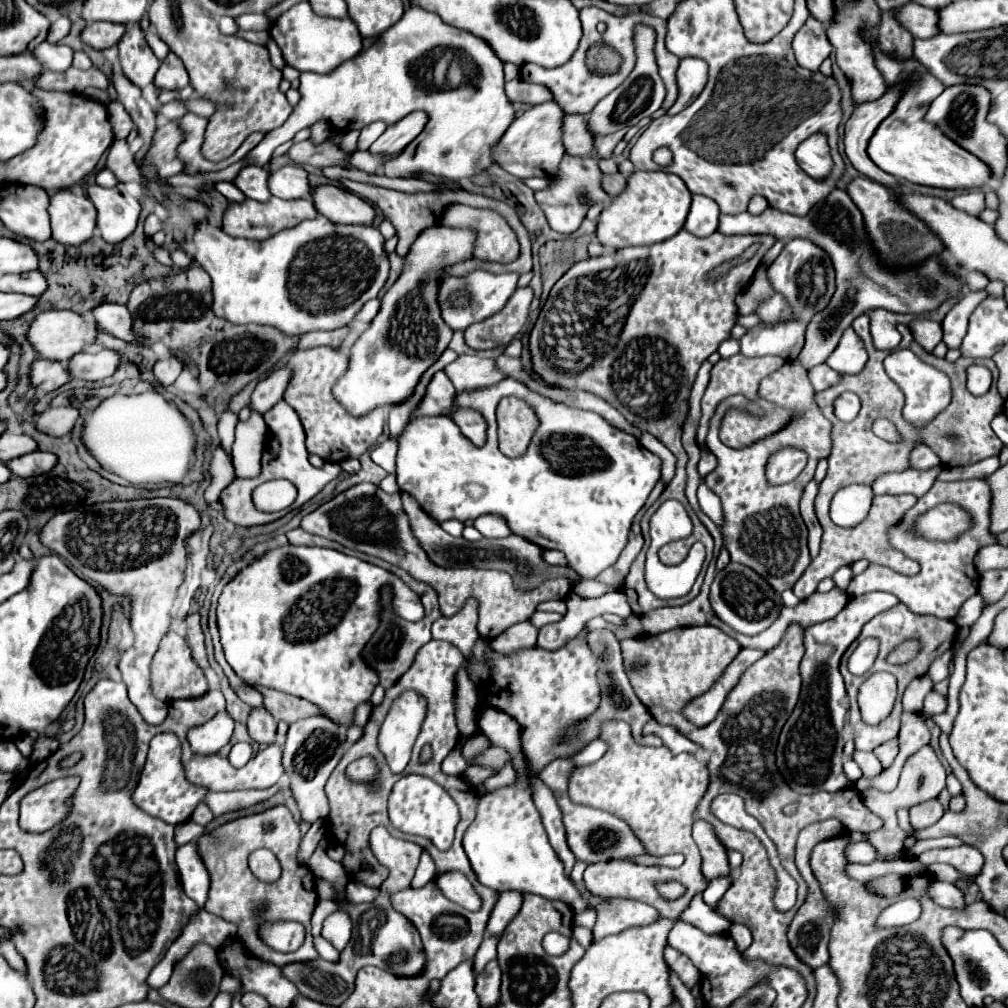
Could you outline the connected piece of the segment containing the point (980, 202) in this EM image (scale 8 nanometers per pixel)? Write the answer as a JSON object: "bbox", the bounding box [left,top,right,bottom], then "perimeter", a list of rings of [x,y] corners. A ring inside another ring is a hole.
{"bbox":[952,191,986,215],"perimeter":[[[966,191],[966,193],[960,193],[960,195],[956,195],[956,199],[954,199],[952,205],[956,209],[960,209],[960,211],[978,215],[986,207],[984,205],[984,193],[982,191]]]}

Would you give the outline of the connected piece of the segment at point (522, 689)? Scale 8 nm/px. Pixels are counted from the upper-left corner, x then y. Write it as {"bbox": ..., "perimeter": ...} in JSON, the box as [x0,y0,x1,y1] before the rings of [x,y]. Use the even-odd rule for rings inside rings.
{"bbox":[484,639,600,773],"perimeter":[[[572,639],[558,651],[546,651],[540,647],[524,649],[512,655],[490,651],[488,659],[492,663],[492,677],[488,687],[484,687],[486,701],[520,723],[524,753],[536,773],[552,759],[568,757],[568,753],[582,749],[584,743],[556,745],[554,739],[574,721],[590,715],[600,701],[596,659],[592,657],[588,645],[584,645],[584,639]]]}

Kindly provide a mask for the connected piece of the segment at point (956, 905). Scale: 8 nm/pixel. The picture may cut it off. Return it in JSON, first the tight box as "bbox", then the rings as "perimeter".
{"bbox":[926,881,964,909],"perimeter":[[[932,881],[928,885],[926,893],[940,907],[952,907],[952,909],[962,909],[964,907],[964,893],[952,883]]]}

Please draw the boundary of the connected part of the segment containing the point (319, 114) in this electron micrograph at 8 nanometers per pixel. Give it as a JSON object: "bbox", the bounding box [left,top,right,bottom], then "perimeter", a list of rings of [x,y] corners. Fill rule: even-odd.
{"bbox":[244,7,514,181],"perimeter":[[[422,7],[406,9],[402,19],[388,31],[384,31],[368,51],[352,57],[350,61],[344,61],[334,71],[326,75],[310,71],[302,73],[300,93],[302,99],[294,107],[294,113],[288,117],[288,121],[282,127],[266,133],[264,139],[246,153],[244,161],[248,161],[248,165],[266,165],[272,159],[272,151],[278,145],[290,141],[296,131],[310,127],[318,119],[328,121],[338,131],[350,131],[362,129],[374,121],[384,121],[390,125],[416,109],[424,109],[430,121],[424,127],[422,135],[405,148],[412,149],[412,153],[402,153],[400,159],[386,162],[384,173],[388,177],[403,178],[403,165],[406,165],[405,168],[412,173],[424,171],[458,181],[460,177],[470,177],[486,171],[486,167],[492,163],[490,145],[494,145],[498,137],[502,137],[504,129],[508,129],[508,125],[514,119],[514,109],[504,93],[504,61],[498,59],[496,53],[492,53],[492,47],[484,39],[472,35],[470,31],[446,25],[436,13],[430,13]]]}

